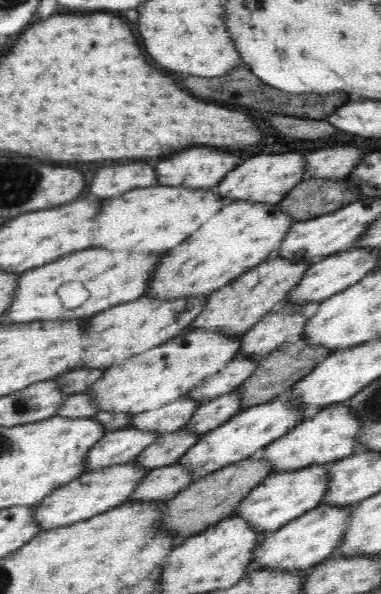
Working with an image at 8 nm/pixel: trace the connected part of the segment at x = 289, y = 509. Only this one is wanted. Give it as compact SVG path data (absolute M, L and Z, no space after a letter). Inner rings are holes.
M326 466L309 467L303 471L271 474L255 485L230 509L228 518L241 519L245 526L253 529L260 537L275 532L290 520L317 507L322 489L325 488L326 469Z

